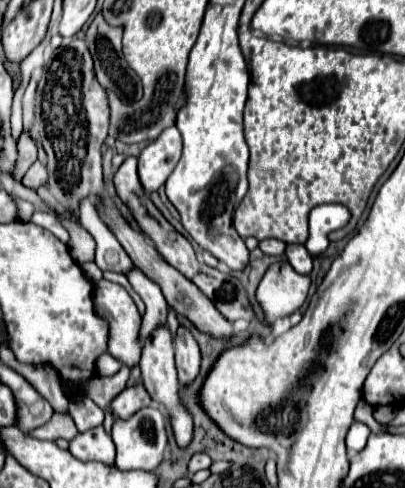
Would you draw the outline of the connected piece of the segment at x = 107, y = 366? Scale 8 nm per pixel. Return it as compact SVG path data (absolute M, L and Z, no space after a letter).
M110 353L102 355L102 359L100 359L100 363L98 363L98 373L110 377L110 375L114 375L118 369L120 369L120 363L118 363Z

